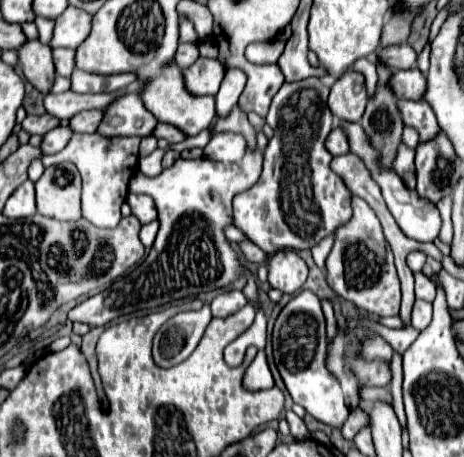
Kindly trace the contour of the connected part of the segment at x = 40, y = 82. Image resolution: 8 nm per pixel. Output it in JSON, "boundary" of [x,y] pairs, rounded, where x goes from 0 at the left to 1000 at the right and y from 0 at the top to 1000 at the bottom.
{"boundary":[[[60,88],[47,105],[39,105],[39,127],[56,175],[91,206],[103,206],[121,171],[112,105],[95,101],[86,88]]]}

